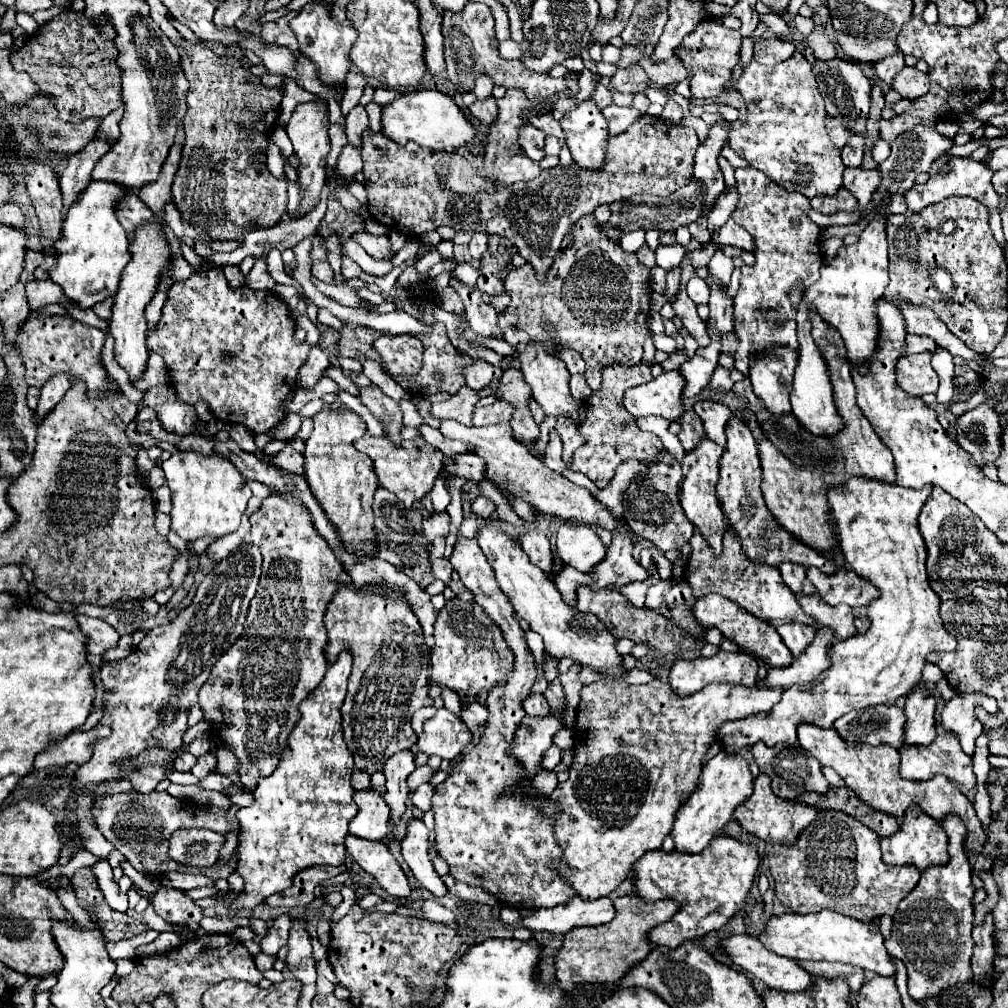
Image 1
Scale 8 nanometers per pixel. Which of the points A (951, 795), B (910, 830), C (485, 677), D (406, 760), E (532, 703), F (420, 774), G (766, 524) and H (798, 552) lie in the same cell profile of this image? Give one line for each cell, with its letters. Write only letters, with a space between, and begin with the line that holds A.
A
B
C
D
E
F
G H

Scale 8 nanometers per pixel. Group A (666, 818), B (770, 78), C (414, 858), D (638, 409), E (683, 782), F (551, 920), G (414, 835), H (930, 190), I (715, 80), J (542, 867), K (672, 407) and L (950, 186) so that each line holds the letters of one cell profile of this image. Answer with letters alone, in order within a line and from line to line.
A E
B
C G
D K
F
H L
I
J

